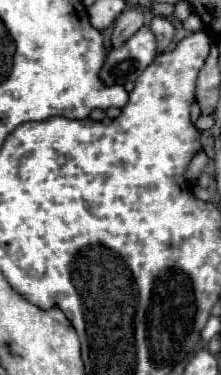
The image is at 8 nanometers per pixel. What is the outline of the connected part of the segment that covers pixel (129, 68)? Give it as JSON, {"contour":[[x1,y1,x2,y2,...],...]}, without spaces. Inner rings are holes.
{"contour":[[148,27,138,29,126,45,118,49,110,49,104,67,100,71,100,79,108,85,134,81,156,57,156,41]]}

